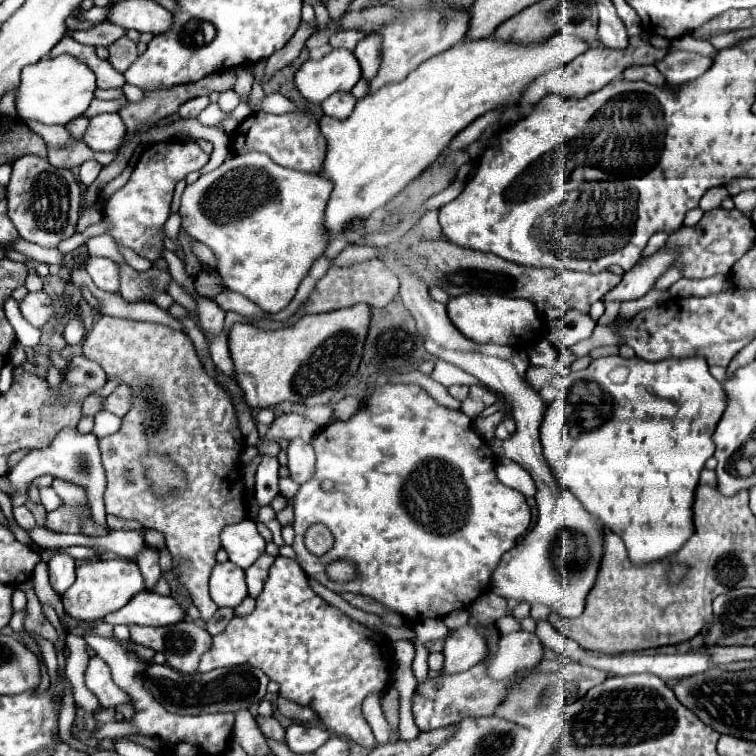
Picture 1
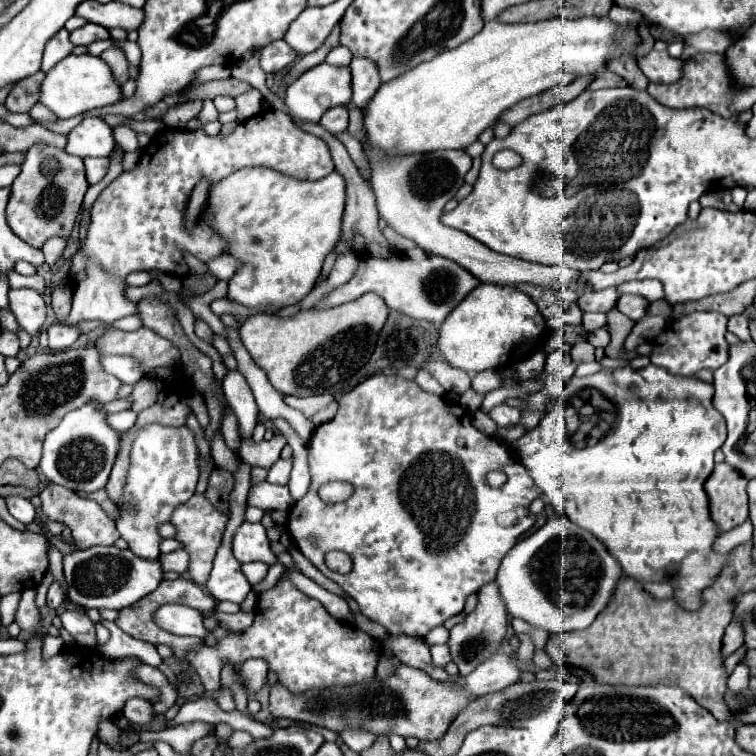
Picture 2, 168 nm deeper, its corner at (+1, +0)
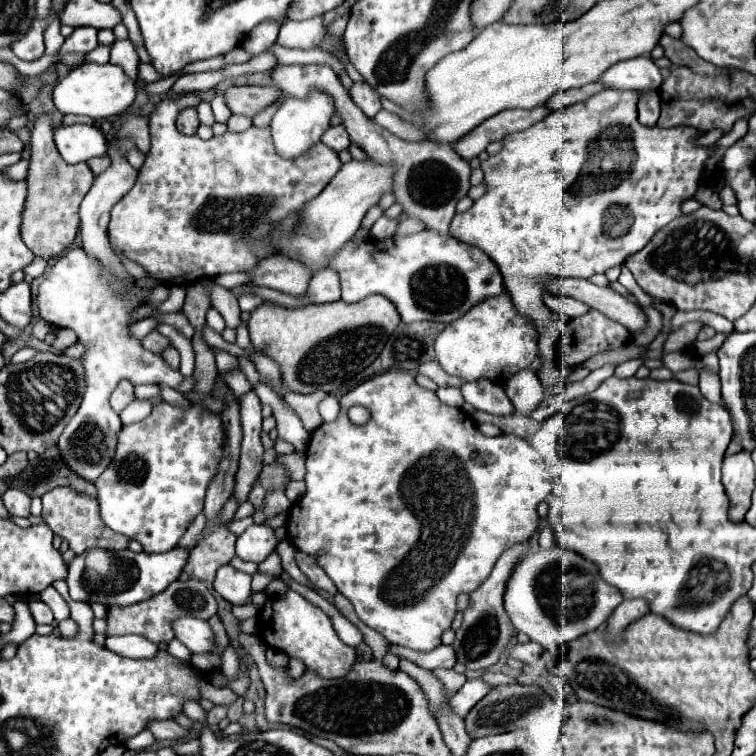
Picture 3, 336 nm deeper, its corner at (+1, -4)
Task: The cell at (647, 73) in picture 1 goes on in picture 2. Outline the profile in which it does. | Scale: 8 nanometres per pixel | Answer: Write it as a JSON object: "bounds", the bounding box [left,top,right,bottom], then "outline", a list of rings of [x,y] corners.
{"bounds":[588,70,628,90],"outline":[[[600,70],[588,88],[598,90],[598,88],[614,88],[614,86],[628,86],[628,82],[624,82],[624,78],[620,78],[610,70]]]}

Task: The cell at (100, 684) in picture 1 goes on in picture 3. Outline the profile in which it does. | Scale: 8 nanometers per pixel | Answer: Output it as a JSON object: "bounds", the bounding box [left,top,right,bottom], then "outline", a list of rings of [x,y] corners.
{"bounds":[148,722,188,740],"outline":[[[152,722],[148,730],[156,736],[156,740],[184,740],[188,736],[188,730],[182,728],[178,722]]]}

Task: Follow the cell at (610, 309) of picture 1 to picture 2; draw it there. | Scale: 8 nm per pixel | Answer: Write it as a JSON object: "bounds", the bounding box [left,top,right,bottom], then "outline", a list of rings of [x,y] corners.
{"bounds":[587,325,610,351],"outline":[[[607,325],[595,330],[594,332],[588,333],[587,340],[596,349],[604,351],[610,342],[610,335],[608,333]]]}

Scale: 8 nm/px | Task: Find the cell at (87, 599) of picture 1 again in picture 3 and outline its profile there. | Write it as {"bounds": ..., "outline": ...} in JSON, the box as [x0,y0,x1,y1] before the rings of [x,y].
{"bounds":[66,546,188,606],"outline":[[[176,546],[174,550],[162,552],[162,554],[134,554],[130,550],[122,550],[122,552],[108,552],[104,550],[104,572],[98,570],[90,570],[88,562],[86,562],[88,554],[80,554],[72,560],[72,564],[68,566],[68,576],[66,576],[66,584],[70,590],[72,600],[80,600],[80,602],[100,602],[104,606],[108,604],[136,604],[140,600],[148,600],[154,594],[160,594],[162,590],[168,588],[168,584],[172,584],[174,580],[178,580],[178,576],[182,574],[186,560],[188,560],[188,550]]]}

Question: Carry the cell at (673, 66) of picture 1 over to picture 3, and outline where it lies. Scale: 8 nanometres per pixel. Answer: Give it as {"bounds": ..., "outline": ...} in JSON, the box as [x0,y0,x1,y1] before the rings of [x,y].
{"bounds":[598,56,662,90],"outline":[[[646,56],[632,58],[610,66],[598,80],[606,90],[646,90],[658,88],[662,84],[662,76],[658,66]]]}

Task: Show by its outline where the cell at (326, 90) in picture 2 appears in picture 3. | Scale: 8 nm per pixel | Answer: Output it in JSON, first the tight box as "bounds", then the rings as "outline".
{"bounds":[270,92,334,158],"outline":[[[312,92],[312,96],[306,100],[286,98],[270,122],[270,132],[272,132],[272,142],[276,152],[282,158],[298,158],[300,154],[308,152],[314,144],[320,142],[322,134],[330,128],[332,114],[334,114],[332,98],[328,98],[328,94]]]}

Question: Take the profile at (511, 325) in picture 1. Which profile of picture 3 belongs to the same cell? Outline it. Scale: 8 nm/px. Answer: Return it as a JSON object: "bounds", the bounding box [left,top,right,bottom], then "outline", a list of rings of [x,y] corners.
{"bounds":[436,292,538,380],"outline":[[[506,292],[476,304],[464,318],[448,324],[436,338],[438,364],[448,374],[462,380],[508,380],[516,372],[528,368],[536,356],[538,334],[532,324],[514,310]]]}

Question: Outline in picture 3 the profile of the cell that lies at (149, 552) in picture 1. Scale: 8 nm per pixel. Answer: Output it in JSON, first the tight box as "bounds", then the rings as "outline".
{"bounds":[96,400,224,552],"outline":[[[162,400],[154,404],[154,410],[146,420],[122,426],[116,454],[110,466],[96,480],[100,516],[104,524],[118,534],[138,540],[144,546],[144,552],[172,550],[192,520],[202,512],[208,484],[216,476],[224,450],[224,424],[220,420],[220,414],[208,412],[198,404],[178,408]]]}

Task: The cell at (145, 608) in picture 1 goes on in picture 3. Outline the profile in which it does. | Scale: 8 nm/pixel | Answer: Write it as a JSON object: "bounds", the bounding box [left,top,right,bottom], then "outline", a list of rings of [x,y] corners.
{"bounds":[174,618,216,654],"outline":[[[180,618],[174,622],[176,638],[192,652],[192,654],[210,654],[216,650],[216,640],[210,624],[198,618]]]}

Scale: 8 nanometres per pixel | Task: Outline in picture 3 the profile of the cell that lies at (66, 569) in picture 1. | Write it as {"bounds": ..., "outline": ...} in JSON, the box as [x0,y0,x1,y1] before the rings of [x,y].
{"bounds":[30,600,54,624],"outline":[[[40,600],[30,602],[30,614],[36,624],[52,624],[54,622],[52,610],[48,606],[44,606],[44,602],[40,602]]]}

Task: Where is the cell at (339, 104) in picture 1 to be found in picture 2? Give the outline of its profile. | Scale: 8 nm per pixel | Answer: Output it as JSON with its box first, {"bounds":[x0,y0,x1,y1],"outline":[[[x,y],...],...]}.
{"bounds":[320,106,348,134],"outline":[[[336,106],[336,108],[330,108],[322,118],[320,118],[320,124],[332,132],[332,134],[340,134],[348,128],[348,110],[346,106]]]}

